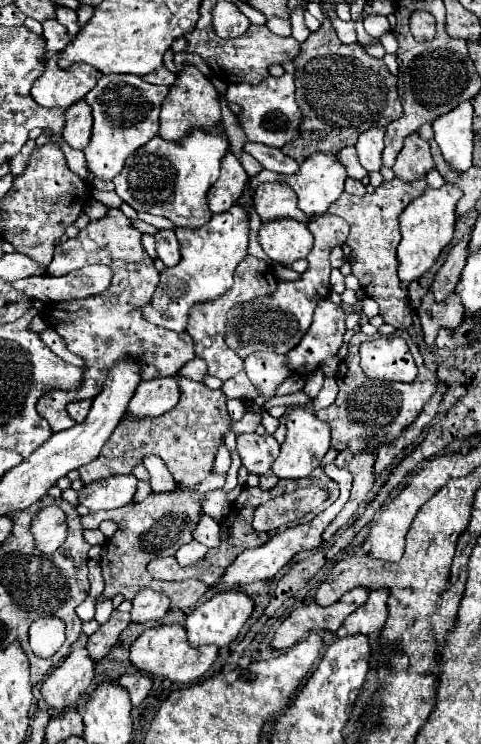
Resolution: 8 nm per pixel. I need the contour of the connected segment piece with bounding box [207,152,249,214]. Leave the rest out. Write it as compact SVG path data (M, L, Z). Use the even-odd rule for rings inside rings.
M227 152L225 158L221 160L221 176L207 192L209 210L213 214L227 212L233 206L233 202L237 202L245 192L247 180L249 176L243 170L241 162L231 152Z

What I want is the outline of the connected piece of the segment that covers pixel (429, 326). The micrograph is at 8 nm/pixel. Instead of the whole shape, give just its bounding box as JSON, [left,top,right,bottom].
[419,292,465,346]

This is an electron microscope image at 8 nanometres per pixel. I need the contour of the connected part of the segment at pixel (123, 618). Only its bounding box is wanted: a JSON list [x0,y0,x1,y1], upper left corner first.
[87,610,131,660]

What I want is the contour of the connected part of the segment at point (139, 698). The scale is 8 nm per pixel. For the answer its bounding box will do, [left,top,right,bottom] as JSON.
[119,674,151,706]

